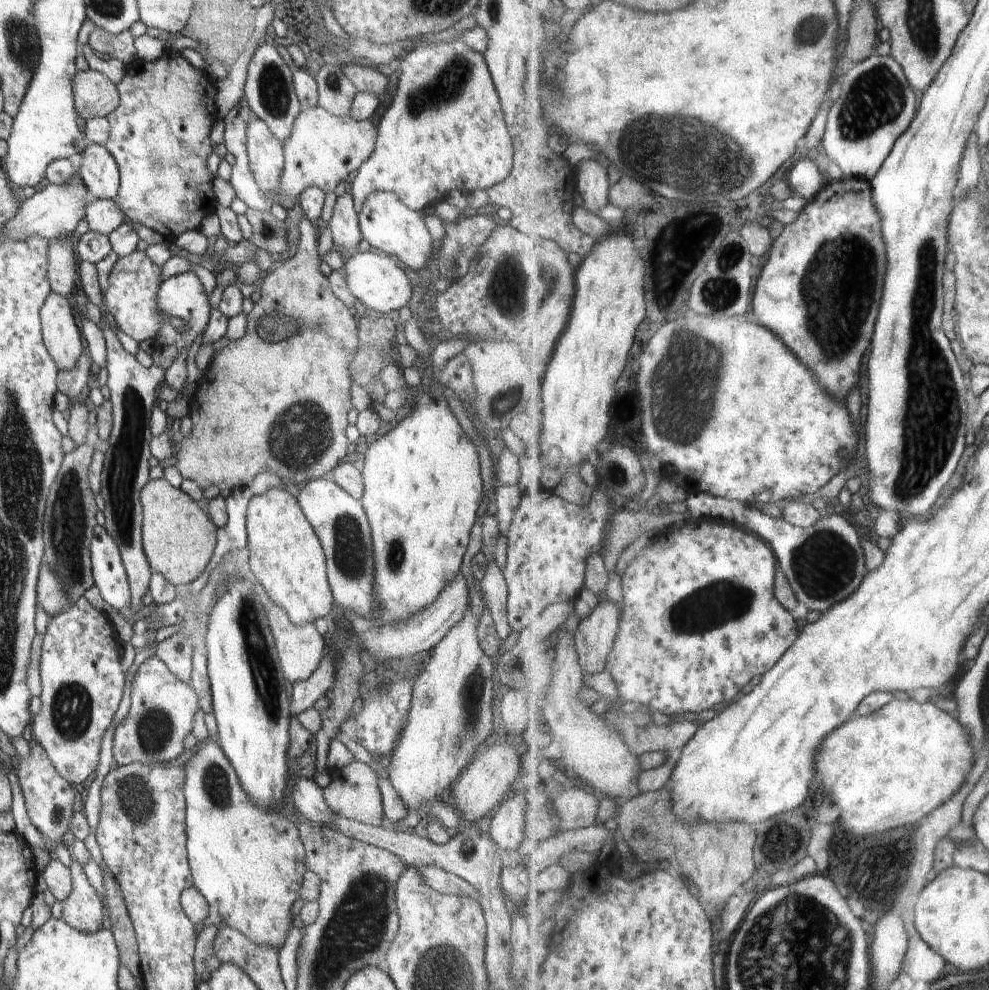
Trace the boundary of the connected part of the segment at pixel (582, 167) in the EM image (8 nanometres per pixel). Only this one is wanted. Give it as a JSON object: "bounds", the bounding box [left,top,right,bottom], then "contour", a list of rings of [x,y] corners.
{"bounds":[577,159,612,214],"contour":[[[580,159],[577,165],[577,190],[590,208],[590,212],[600,214],[602,208],[610,204],[612,182],[606,165],[592,159]]]}

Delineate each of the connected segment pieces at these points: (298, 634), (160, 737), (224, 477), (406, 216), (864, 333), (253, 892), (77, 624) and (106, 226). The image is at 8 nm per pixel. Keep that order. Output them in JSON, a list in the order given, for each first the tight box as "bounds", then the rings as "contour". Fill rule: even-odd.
[{"bounds":[263,600,328,683],"contour":[[[268,600],[263,603],[266,610],[266,618],[270,624],[270,632],[274,636],[274,644],[277,648],[277,655],[283,668],[283,673],[286,680],[291,683],[303,681],[312,676],[318,663],[322,660],[325,651],[328,649],[328,643],[324,641],[324,637],[316,630],[314,623],[304,624],[304,626],[294,626],[284,608],[278,606],[276,602]]]},{"bounds":[113,657,199,766],"contour":[[[156,657],[142,662],[131,687],[131,705],[128,714],[114,731],[113,757],[115,766],[132,763],[154,766],[168,764],[184,752],[184,738],[192,732],[199,700],[190,683],[178,680],[168,666]]]},{"bounds":[175,217,359,491],"contour":[[[307,217],[301,220],[299,227],[300,241],[296,255],[276,264],[267,274],[263,275],[258,284],[261,298],[259,302],[254,303],[252,311],[247,315],[244,338],[228,342],[218,354],[215,354],[208,370],[199,381],[194,397],[189,403],[188,415],[192,420],[190,436],[186,436],[186,438],[181,434],[175,436],[178,447],[176,454],[178,462],[175,467],[178,468],[183,478],[196,482],[202,491],[208,486],[218,486],[220,489],[228,488],[231,491],[235,488],[248,488],[252,484],[252,480],[262,472],[277,475],[282,481],[288,478],[293,484],[301,487],[312,480],[329,477],[332,470],[338,466],[338,462],[351,452],[352,446],[346,437],[346,427],[349,424],[347,414],[352,408],[350,387],[353,380],[350,375],[350,362],[352,362],[359,345],[356,320],[354,320],[350,308],[334,295],[330,284],[328,284],[328,277],[320,271],[322,260],[318,256],[318,238],[316,238],[313,224]]]},{"bounds":[358,190,434,272],"contour":[[[376,190],[366,196],[358,212],[358,228],[362,240],[366,240],[374,251],[393,256],[404,268],[419,272],[426,268],[434,250],[433,238],[430,236],[424,219],[418,211],[408,208],[398,194],[386,190]]]},{"bounds":[751,178,888,398],"contour":[[[842,178],[840,182],[827,180],[822,192],[813,201],[808,202],[799,217],[793,223],[786,225],[784,232],[775,240],[768,266],[760,280],[760,288],[756,294],[756,306],[752,306],[751,315],[760,321],[760,324],[764,324],[766,328],[770,328],[778,334],[788,346],[794,346],[794,350],[798,350],[798,354],[802,354],[802,358],[806,358],[806,362],[810,362],[810,366],[812,366],[810,370],[814,370],[814,374],[818,374],[818,378],[822,378],[822,382],[826,382],[826,386],[830,386],[832,390],[838,390],[838,394],[842,394],[842,398],[846,398],[850,394],[852,386],[856,388],[860,384],[862,358],[870,350],[870,346],[873,346],[878,314],[880,314],[880,306],[882,306],[882,298],[884,298],[886,274],[888,274],[888,248],[886,248],[884,236],[882,236],[882,214],[878,212],[876,202],[874,202],[872,181],[861,178]]]},{"bounds":[183,739,308,951],"contour":[[[206,739],[198,743],[190,762],[183,770],[186,774],[183,795],[186,809],[187,859],[193,886],[200,891],[209,906],[205,925],[219,929],[235,928],[256,946],[270,946],[279,951],[284,946],[292,926],[297,922],[290,910],[300,898],[300,885],[304,882],[304,872],[308,872],[306,852],[296,824],[274,808],[264,810],[248,798],[218,741]]]},{"bounds":[31,598,124,787],"contour":[[[78,598],[70,608],[49,619],[46,634],[43,636],[40,662],[41,708],[31,717],[32,734],[56,768],[56,772],[79,787],[98,766],[102,734],[110,726],[124,688],[124,670],[118,654],[120,639],[108,618],[84,598]]]},{"bounds":[85,199,124,236],"contour":[[[113,199],[94,200],[87,205],[85,215],[90,231],[104,236],[108,236],[124,222],[123,212]]]}]

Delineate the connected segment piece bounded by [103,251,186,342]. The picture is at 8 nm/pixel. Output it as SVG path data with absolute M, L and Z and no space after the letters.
M134 251L128 256L118 257L108 276L108 290L103 294L105 312L117 322L118 328L135 341L150 339L165 329L184 332L186 322L180 318L168 318L158 308L158 288L162 282L162 267L152 264L144 251Z

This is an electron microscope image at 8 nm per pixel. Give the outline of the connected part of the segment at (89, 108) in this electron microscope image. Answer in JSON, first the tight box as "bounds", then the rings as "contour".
{"bounds":[71,69,120,122],"contour":[[[90,69],[88,72],[77,72],[71,85],[74,110],[84,122],[108,116],[118,108],[120,97],[117,84],[112,84],[98,71]]]}

